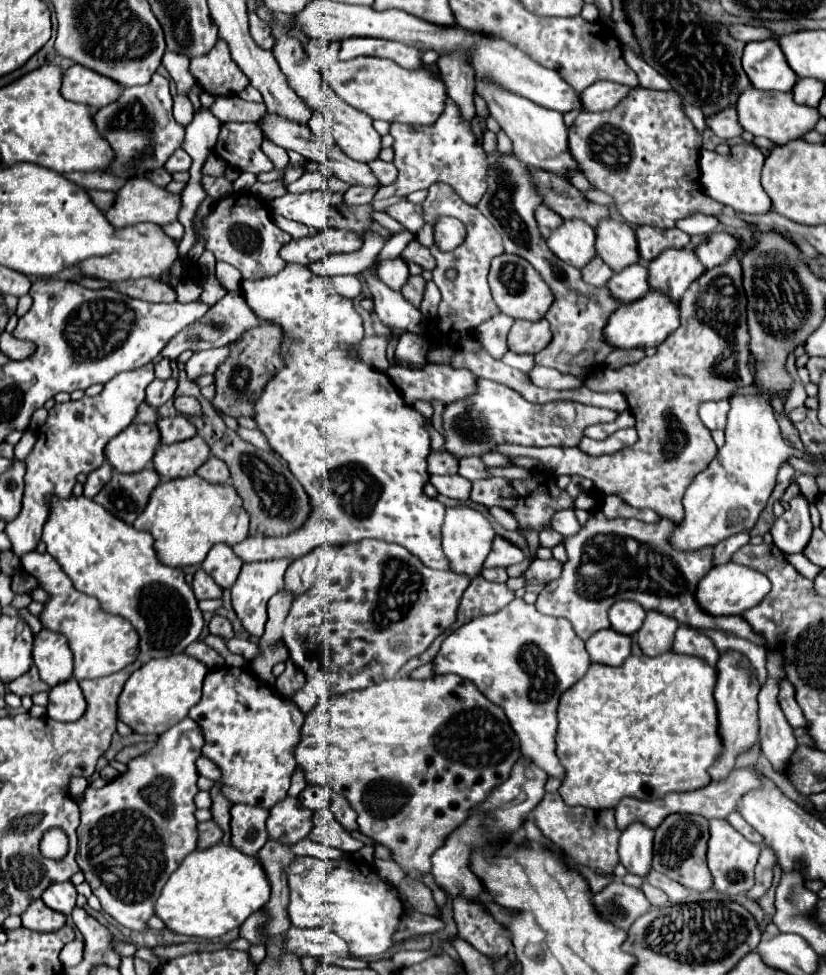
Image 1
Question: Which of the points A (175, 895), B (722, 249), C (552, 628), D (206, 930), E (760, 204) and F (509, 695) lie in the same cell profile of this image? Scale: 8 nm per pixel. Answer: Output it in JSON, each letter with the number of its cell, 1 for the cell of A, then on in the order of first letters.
{"A":1,"B":2,"C":3,"D":1,"E":4,"F":3}

